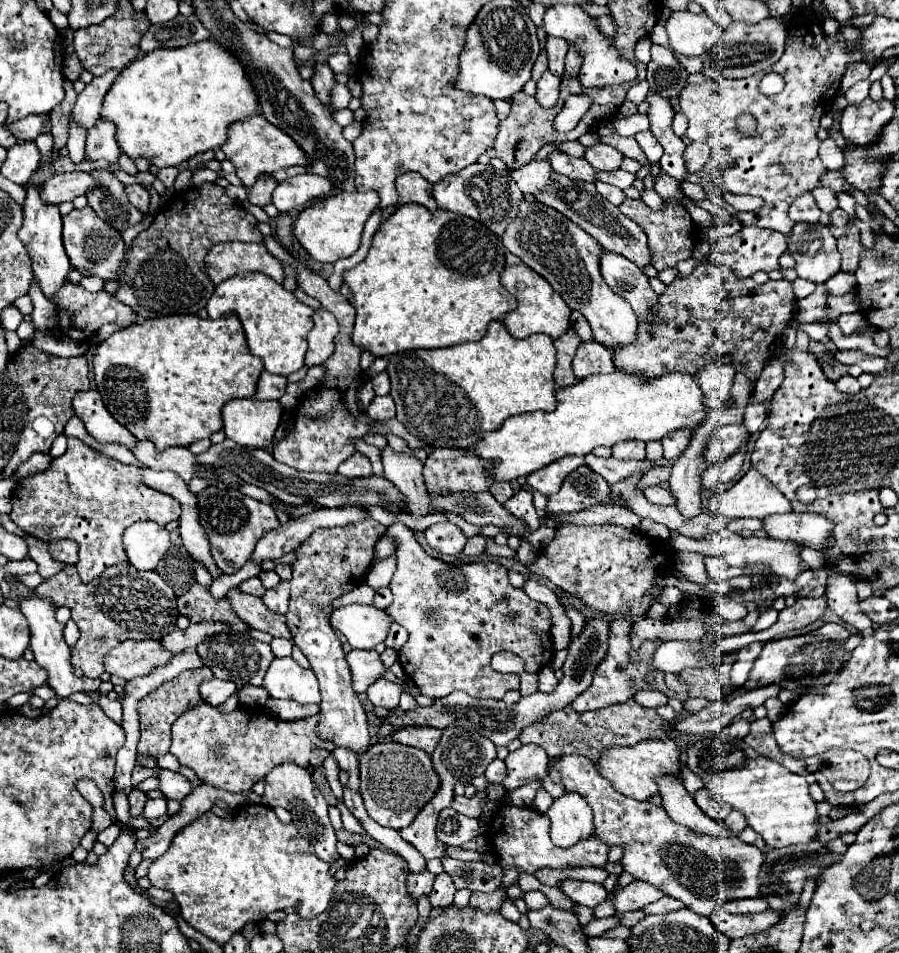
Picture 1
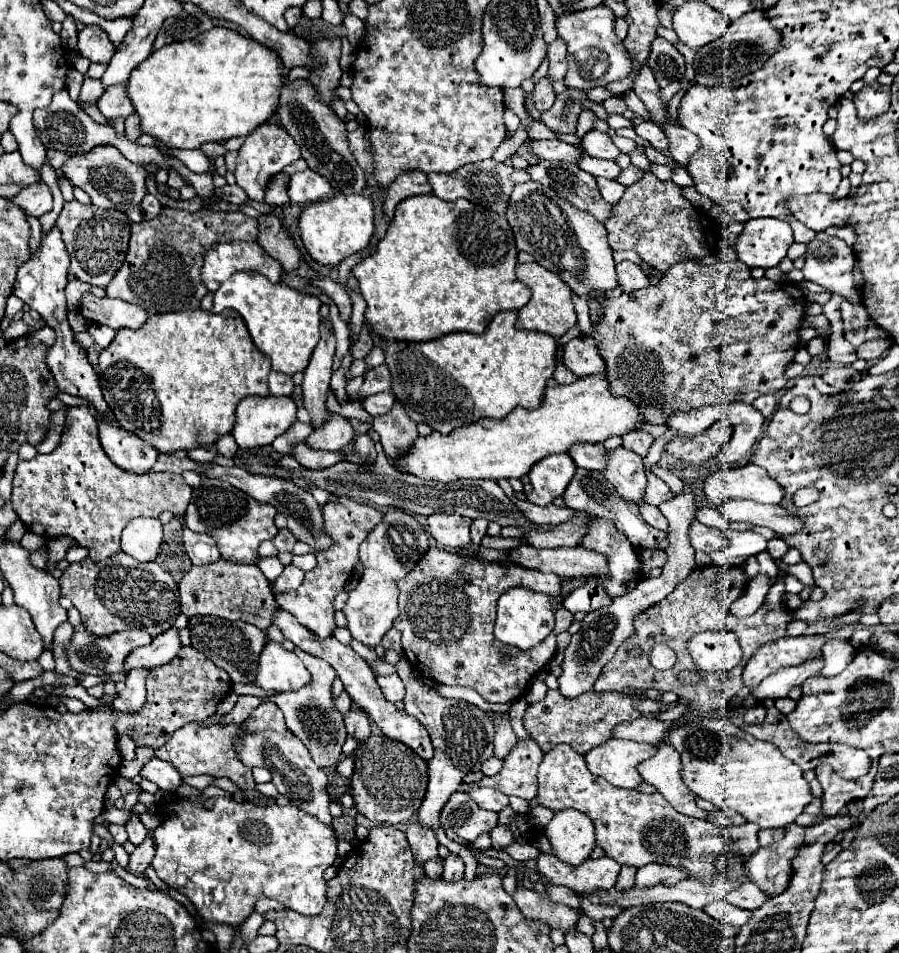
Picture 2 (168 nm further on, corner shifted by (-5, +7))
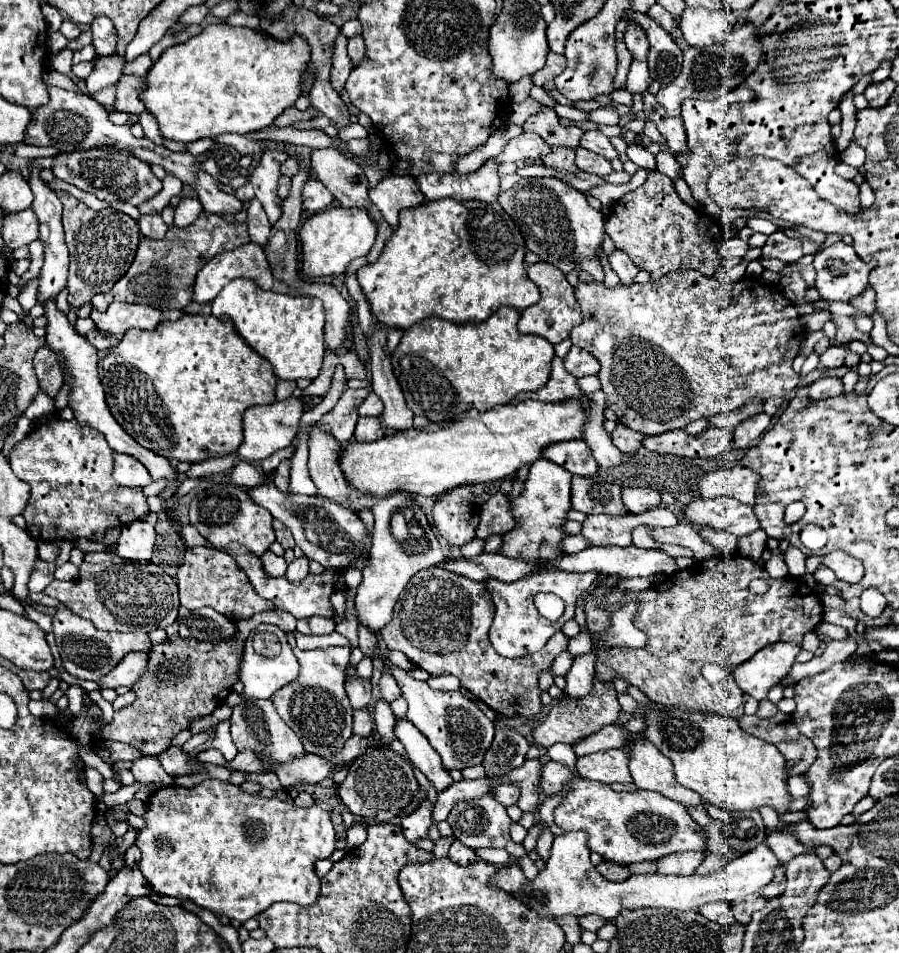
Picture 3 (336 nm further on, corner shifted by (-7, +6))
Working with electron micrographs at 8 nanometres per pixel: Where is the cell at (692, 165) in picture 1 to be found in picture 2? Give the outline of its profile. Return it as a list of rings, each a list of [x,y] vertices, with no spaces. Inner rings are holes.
[[[668,122],[668,124],[664,124],[664,134],[666,134],[666,138],[668,138],[668,142],[670,142],[670,156],[678,162],[678,164],[688,164],[688,160],[696,154],[696,150],[700,148],[700,140],[698,140],[698,136],[696,134],[692,134],[692,132],[688,132],[688,130],[684,130],[682,126],[678,126],[678,124],[672,124],[672,122]]]

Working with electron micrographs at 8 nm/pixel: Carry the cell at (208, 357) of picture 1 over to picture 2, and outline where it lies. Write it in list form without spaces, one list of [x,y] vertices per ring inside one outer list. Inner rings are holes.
[[[225,309],[221,314],[206,310],[156,314],[138,330],[120,328],[112,344],[100,352],[98,368],[104,400],[112,408],[118,424],[130,434],[152,444],[162,454],[216,444],[220,436],[232,432],[240,400],[246,396],[270,394],[270,360],[254,346],[246,324],[232,309]]]

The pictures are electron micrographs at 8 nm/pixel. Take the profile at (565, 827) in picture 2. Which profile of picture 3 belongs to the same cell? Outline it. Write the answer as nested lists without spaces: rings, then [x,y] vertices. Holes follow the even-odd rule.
[[[562,833],[554,837],[552,855],[546,863],[546,869],[538,873],[532,883],[526,883],[520,895],[520,901],[540,913],[542,917],[562,917],[562,915],[586,915],[596,913],[602,919],[614,921],[622,909],[642,909],[642,907],[664,907],[678,911],[698,911],[702,905],[712,901],[732,903],[738,897],[756,893],[760,887],[772,881],[774,867],[778,859],[774,853],[760,843],[756,849],[744,853],[742,857],[730,861],[722,871],[700,877],[678,877],[678,875],[632,875],[626,883],[612,883],[604,879],[594,865],[590,863],[590,849],[586,849],[586,833]]]

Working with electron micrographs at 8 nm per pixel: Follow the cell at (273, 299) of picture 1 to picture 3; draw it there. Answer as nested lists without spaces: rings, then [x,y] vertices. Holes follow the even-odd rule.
[[[248,279],[230,281],[212,301],[212,315],[228,315],[244,341],[268,359],[276,377],[296,381],[300,377],[316,379],[324,357],[324,311],[316,297],[292,297],[274,291],[264,291]]]

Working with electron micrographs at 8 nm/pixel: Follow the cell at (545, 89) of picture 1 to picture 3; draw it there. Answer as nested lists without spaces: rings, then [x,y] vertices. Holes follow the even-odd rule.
[[[542,105],[538,113],[534,113],[526,119],[524,131],[538,133],[552,147],[566,147],[566,149],[576,149],[584,135],[584,131],[572,131],[568,127],[562,127],[558,123],[556,111],[548,105]]]

